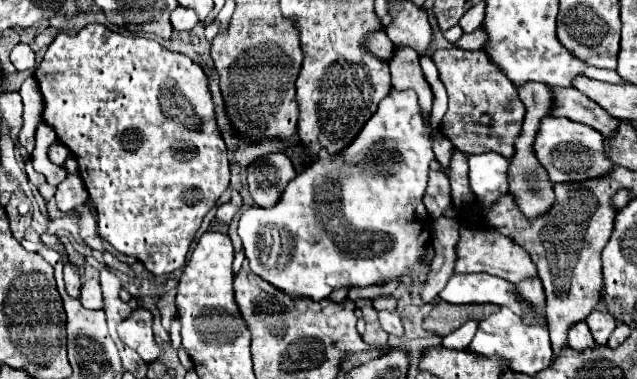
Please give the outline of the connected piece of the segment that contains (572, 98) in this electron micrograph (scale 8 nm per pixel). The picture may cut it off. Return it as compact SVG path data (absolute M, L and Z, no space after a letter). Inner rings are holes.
M553 88L557 92L557 112L553 116L565 116L573 122L581 122L599 130L607 140L615 138L619 120L607 114L599 104L589 100L577 88Z

